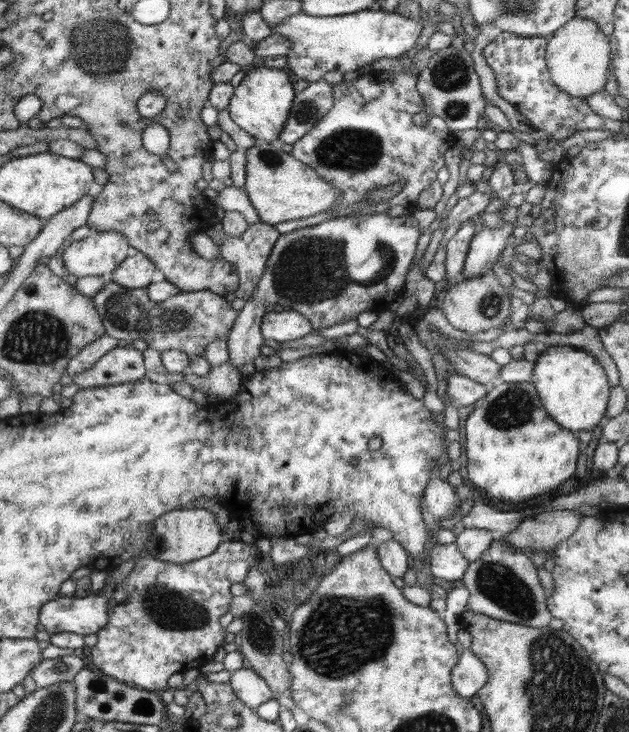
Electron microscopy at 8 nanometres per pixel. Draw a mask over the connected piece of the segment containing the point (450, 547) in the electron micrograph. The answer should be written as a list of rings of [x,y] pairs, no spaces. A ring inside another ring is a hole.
[[[436,543],[430,554],[431,578],[444,578],[444,580],[462,580],[467,572],[468,559],[460,552],[459,546],[452,544]]]

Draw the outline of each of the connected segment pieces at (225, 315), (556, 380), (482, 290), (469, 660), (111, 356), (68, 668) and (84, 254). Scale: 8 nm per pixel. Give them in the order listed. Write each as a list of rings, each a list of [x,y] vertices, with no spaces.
[[[109,280],[91,300],[106,326],[106,332],[118,340],[144,340],[148,347],[152,347],[160,353],[164,351],[180,351],[188,356],[202,356],[206,347],[212,341],[218,339],[228,340],[228,333],[232,331],[232,325],[236,323],[238,311],[226,302],[225,296],[210,291],[183,292],[169,297],[164,303],[150,301],[147,288],[125,288],[116,282]]]
[[[564,345],[549,346],[539,353],[530,382],[538,389],[539,398],[552,420],[570,432],[592,431],[606,414],[610,384],[604,368],[586,351]]]
[[[484,274],[472,279],[465,278],[463,282],[458,282],[447,290],[446,296],[442,298],[441,308],[454,328],[464,330],[468,334],[478,334],[490,328],[509,324],[511,298],[508,298],[506,292],[500,280],[492,274]]]
[[[461,649],[459,662],[452,670],[452,688],[460,696],[470,699],[488,680],[486,665],[470,649]]]
[[[126,346],[108,351],[93,368],[72,377],[72,382],[85,389],[138,382],[145,377],[147,377],[146,361],[142,352]]]
[[[78,653],[56,659],[44,659],[32,671],[31,677],[38,689],[46,688],[58,682],[73,682],[76,674],[85,667],[84,660]]]
[[[92,232],[85,240],[76,240],[61,251],[70,275],[110,277],[136,251],[120,232]]]

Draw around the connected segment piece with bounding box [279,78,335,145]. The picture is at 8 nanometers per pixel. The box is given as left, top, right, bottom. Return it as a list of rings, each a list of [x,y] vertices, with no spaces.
[[[323,78],[314,81],[296,93],[294,106],[284,130],[280,131],[279,140],[286,144],[299,142],[315,123],[320,122],[334,106],[335,97],[332,96],[332,84]]]

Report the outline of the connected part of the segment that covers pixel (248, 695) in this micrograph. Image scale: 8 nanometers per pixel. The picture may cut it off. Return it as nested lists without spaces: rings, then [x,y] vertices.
[[[240,668],[231,672],[229,683],[250,709],[257,710],[260,705],[274,697],[272,689],[265,680],[251,669]]]

